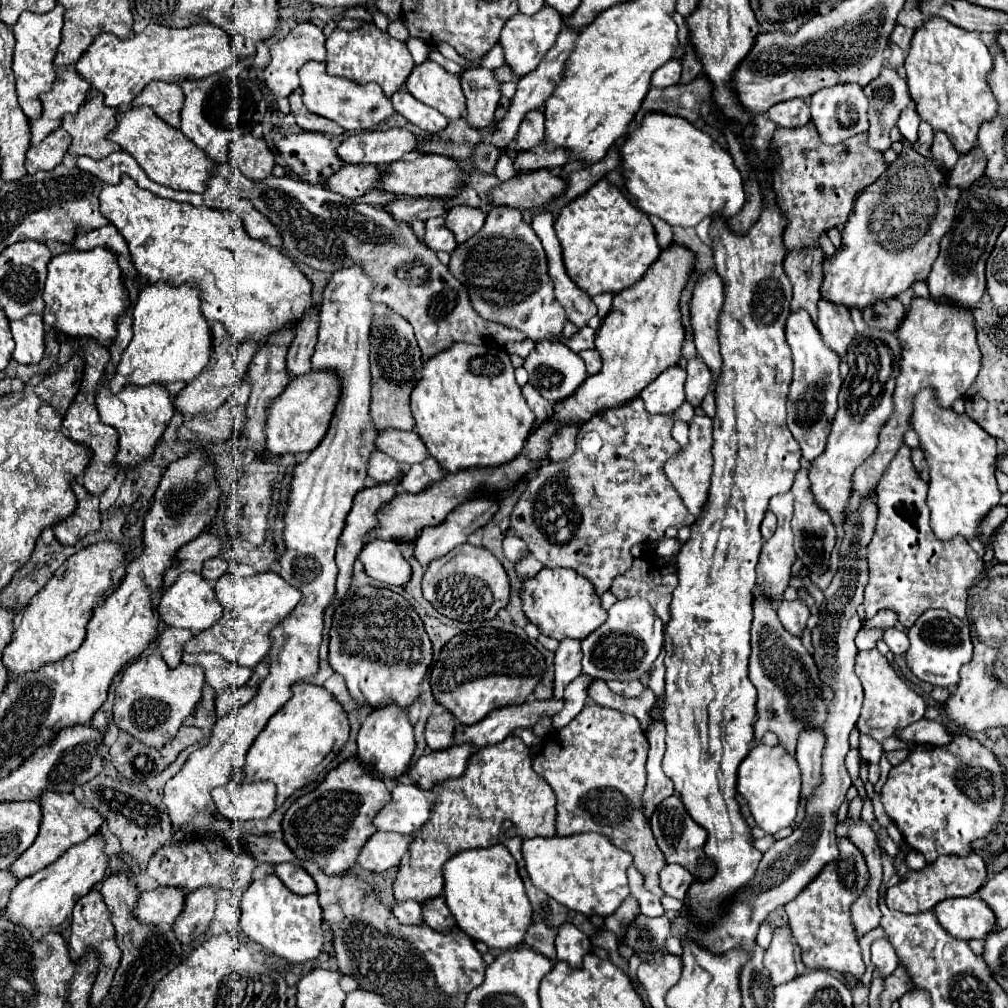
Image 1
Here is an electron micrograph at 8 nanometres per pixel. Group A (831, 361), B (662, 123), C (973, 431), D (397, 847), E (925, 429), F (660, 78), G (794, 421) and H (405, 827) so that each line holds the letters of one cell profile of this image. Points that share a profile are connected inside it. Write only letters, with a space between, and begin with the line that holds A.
A G
B
C E
D
F
H

